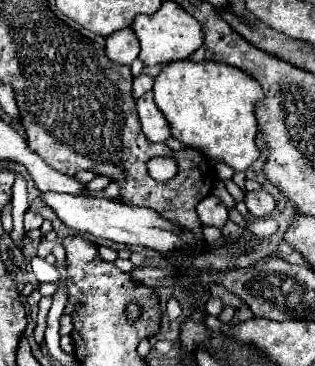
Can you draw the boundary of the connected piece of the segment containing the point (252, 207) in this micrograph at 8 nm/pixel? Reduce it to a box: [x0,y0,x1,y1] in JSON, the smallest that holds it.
[245,190,275,218]

